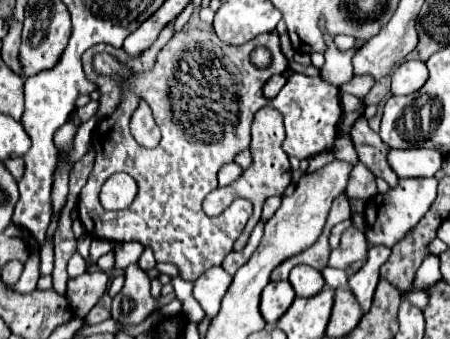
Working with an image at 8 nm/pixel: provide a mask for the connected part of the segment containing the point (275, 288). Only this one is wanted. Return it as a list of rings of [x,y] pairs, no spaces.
[[[277,281],[277,283],[269,283],[263,289],[261,295],[261,315],[267,323],[275,323],[293,303],[295,299],[295,291],[291,289],[289,281]]]

